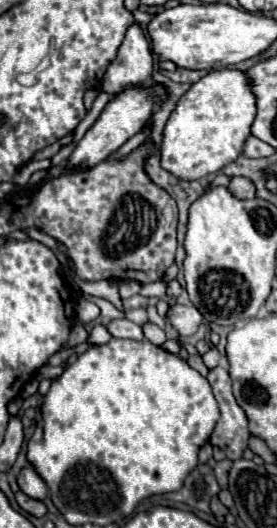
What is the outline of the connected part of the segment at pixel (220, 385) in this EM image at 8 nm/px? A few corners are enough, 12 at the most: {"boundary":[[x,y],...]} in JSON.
{"boundary":[[225,368],[207,380],[221,418],[211,444],[239,460],[251,436],[245,410],[235,402]]}

